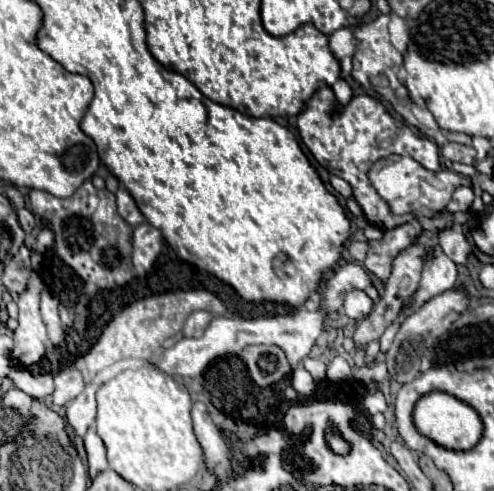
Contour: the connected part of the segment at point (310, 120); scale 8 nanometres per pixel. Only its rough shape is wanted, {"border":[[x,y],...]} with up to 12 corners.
{"border":[[317,90],[299,114],[303,144],[353,186],[369,224],[391,214],[367,178],[389,154],[441,166],[439,146],[369,94]]}

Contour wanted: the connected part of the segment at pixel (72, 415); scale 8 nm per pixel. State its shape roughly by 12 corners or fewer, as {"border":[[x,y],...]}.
{"border":[[97,384],[67,404],[67,422],[85,436],[97,412]]}

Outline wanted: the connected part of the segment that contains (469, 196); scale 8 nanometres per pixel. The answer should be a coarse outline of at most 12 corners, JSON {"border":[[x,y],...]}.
{"border":[[457,188],[447,212],[467,212],[473,204],[471,188]]}

